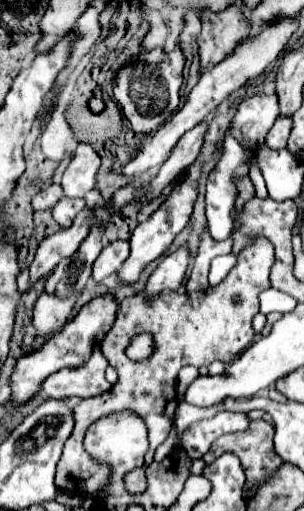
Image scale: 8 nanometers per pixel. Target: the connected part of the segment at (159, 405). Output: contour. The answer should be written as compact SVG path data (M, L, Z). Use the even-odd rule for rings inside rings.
M257 236L249 246L245 246L239 256L237 264L231 268L227 278L209 287L203 294L189 294L181 296L177 292L161 292L153 298L147 298L145 294L127 296L121 306L117 320L109 334L101 342L101 352L107 358L107 362L117 370L119 380L111 388L111 392L99 396L81 400L75 410L75 430L71 438L65 442L63 456L57 464L57 476L55 486L67 492L87 492L95 494L103 488L109 480L110 472L107 466L97 464L87 456L83 450L83 436L85 430L103 414L119 412L125 408L131 408L137 412L149 428L149 452L144 458L145 466L153 462L153 454L159 444L169 434L169 428L173 426L173 414L177 410L177 392L175 382L177 374L183 366L209 366L215 360L221 360L225 364L239 358L239 354L253 344L255 330L253 330L253 318L259 312L259 292L269 288L269 270L275 262L273 258L273 246L265 236ZM233 296L239 296L241 302L235 304ZM139 332L151 332L155 338L155 352L149 360L143 362L131 362L125 356L125 346L131 342L131 338Z

